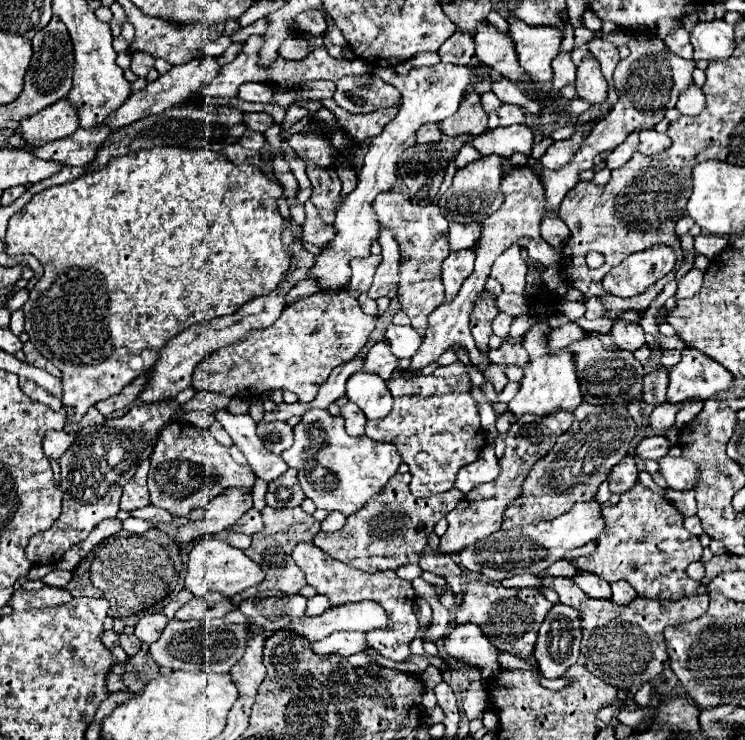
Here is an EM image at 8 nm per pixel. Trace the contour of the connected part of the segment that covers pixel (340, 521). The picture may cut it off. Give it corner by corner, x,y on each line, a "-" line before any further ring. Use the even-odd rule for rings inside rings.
329,512
329,516
321,522
321,530
323,532
337,532
337,530
341,530
343,526
345,526
345,516
341,514
341,512

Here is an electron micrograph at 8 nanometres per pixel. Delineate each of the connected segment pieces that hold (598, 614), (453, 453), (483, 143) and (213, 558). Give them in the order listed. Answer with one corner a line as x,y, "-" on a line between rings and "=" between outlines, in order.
541,576
541,586
559,594
563,604
577,608
583,616
583,648
585,668
615,688
639,688
643,682
653,680
669,660
667,644
663,638
665,626
679,626
697,620
707,612
709,596
693,594
679,600
659,600
637,596
627,606
619,606
609,600
587,596
569,576
=
465,364
439,366
433,374
419,374
411,380
393,374
393,378
387,380
387,388
395,398
393,410
381,420
367,422
365,434
375,442
391,442
397,446
403,462
409,464
413,476
409,488
417,498
447,492
455,486
457,470
473,462
485,446
483,440
477,440
481,424
477,406
469,394
471,380
465,372
=
513,124
507,128
495,128
475,136
473,146
479,150
481,156
499,154
499,156
513,156
515,152
525,154
531,158
533,150
533,128
525,124
=
203,538
189,554
185,588
191,590
195,596
203,596
207,592
219,592
225,598
231,598
251,586
257,586
263,580
265,580
265,572
261,570
261,566
255,564
243,550
233,548
223,540

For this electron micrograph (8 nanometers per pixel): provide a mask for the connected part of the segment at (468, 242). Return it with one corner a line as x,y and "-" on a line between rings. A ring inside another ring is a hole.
449,222
449,248
451,250
463,250
463,248
473,248
475,242
481,236
481,224
471,222
471,224
457,224

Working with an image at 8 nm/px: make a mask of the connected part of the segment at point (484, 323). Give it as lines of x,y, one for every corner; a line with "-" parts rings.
487,292
481,294
477,298
477,304
475,304
475,310
471,314
471,332
473,332
473,338
477,342
477,348
487,354
489,352
489,336
491,336
491,322
493,318
499,314
499,310
495,308
495,298
489,296

